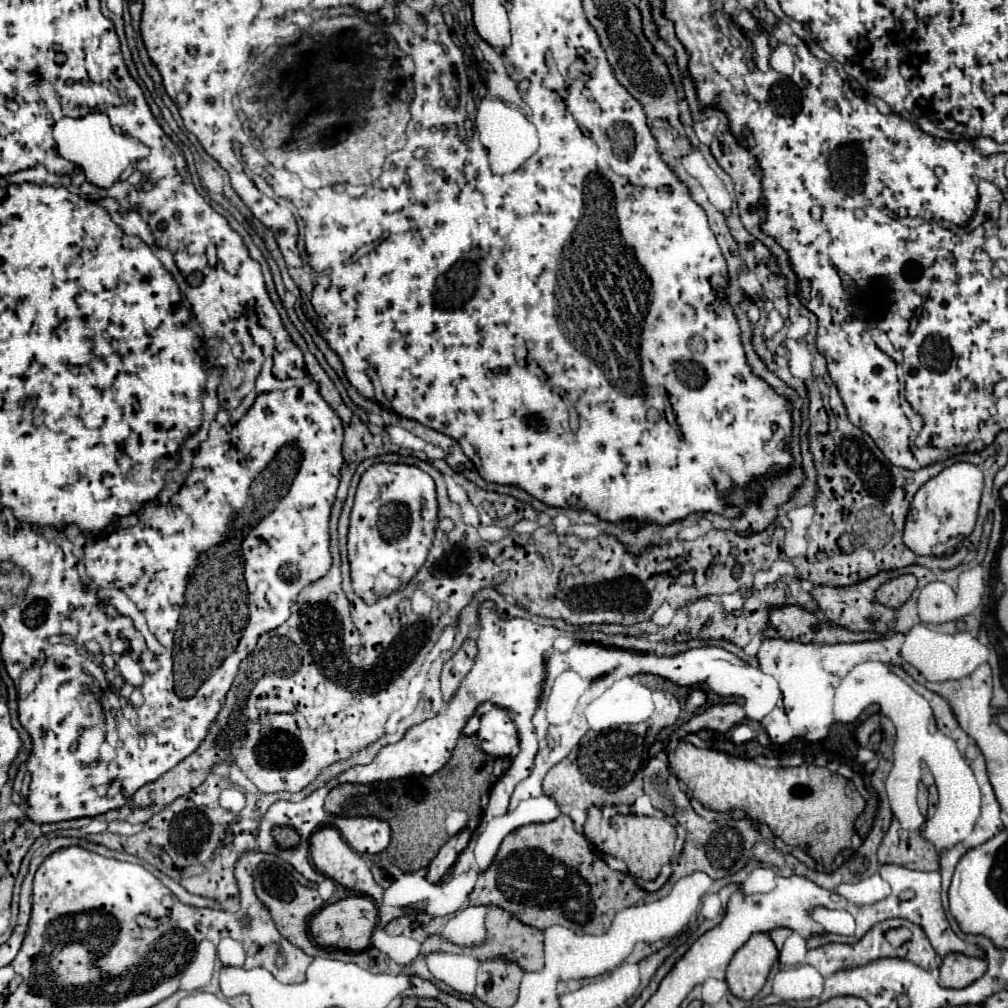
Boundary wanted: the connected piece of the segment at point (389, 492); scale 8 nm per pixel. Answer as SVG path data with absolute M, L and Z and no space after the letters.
M374 464L358 484L348 530L348 560L354 592L368 604L386 594L386 574L400 578L400 588L426 562L438 524L436 486L430 474L412 464Z

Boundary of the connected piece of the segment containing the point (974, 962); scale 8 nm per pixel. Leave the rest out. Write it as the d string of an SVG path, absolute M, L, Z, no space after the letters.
M948 954L942 958L940 966L940 984L948 988L960 988L972 984L986 970L982 958L972 958L966 954Z

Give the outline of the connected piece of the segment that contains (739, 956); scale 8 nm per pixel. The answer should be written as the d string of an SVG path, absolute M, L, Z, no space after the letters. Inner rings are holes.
M766 932L752 934L748 942L734 954L726 970L726 982L734 996L750 1000L754 998L778 960L778 950Z

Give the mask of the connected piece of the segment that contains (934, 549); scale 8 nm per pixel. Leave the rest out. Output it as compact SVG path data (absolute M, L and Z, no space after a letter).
M956 462L956 464L952 464L950 468L944 468L944 470L942 470L942 472L938 474L938 476L934 476L934 478L930 478L930 480L928 480L928 482L926 482L926 484L924 484L924 486L922 486L922 488L920 488L918 492L916 492L916 496L914 496L914 500L912 500L912 504L910 504L910 510L908 510L908 516L906 516L906 524L904 524L904 544L906 544L908 548L912 548L912 552L916 552L916 555L920 555L920 556L928 556L928 555L942 556L942 555L945 555L947 552L951 552L959 548L961 544L963 544L963 542L959 542L958 547L949 547L949 540L958 540L958 537L962 537L963 539L965 539L973 532L976 526L978 502L980 502L980 494L982 494L982 488L984 488L984 476L982 476L982 472L980 472L980 470L978 470L978 468L974 466L974 464L970 464L970 462Z

